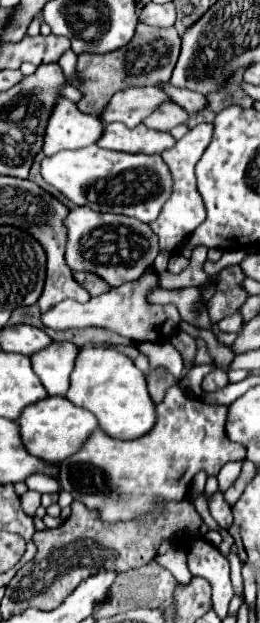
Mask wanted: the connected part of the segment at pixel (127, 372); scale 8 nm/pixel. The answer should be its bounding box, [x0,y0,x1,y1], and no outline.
[66,347,156,439]

